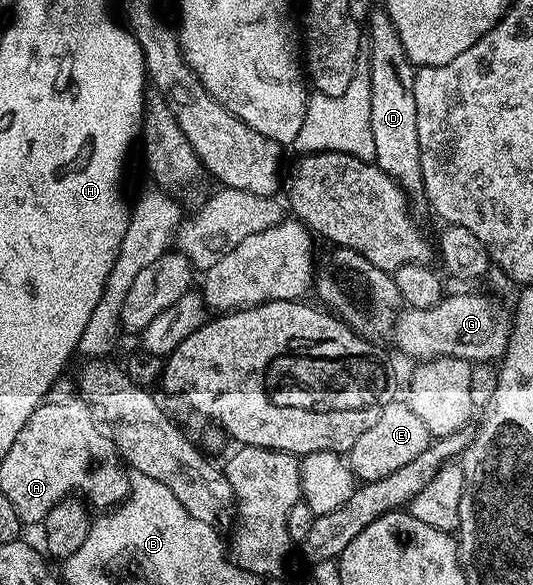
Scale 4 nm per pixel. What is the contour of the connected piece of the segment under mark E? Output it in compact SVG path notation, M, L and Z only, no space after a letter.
M389 405L382 409L378 421L374 421L374 425L370 425L370 429L366 429L358 441L354 441L352 448L346 452L346 462L357 480L373 483L390 477L390 473L402 469L402 465L410 465L410 461L426 450L433 439L422 417L418 417L412 407Z

